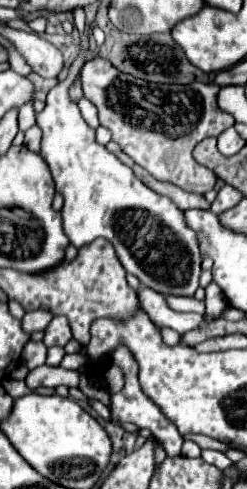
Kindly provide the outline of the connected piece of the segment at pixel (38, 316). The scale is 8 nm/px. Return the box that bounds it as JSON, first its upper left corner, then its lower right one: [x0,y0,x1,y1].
[22,311,52,333]

